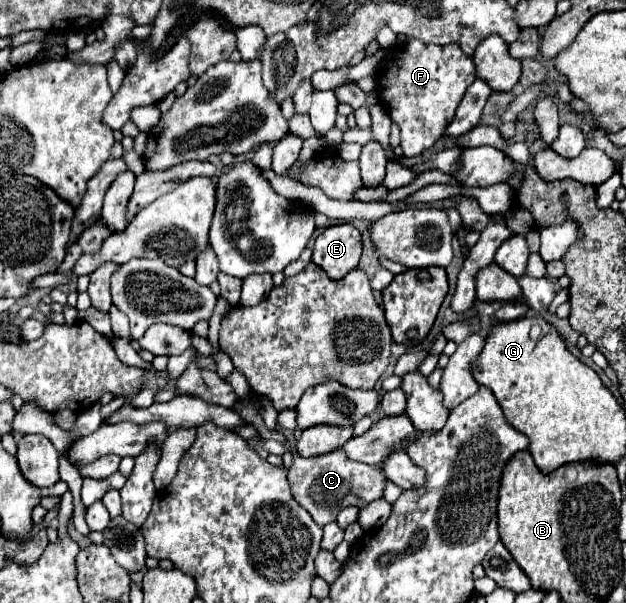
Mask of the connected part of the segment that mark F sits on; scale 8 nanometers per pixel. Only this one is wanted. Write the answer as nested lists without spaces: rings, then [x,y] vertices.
[[[409,39],[405,47],[397,47],[391,61],[383,63],[377,75],[379,101],[385,105],[389,117],[399,123],[405,157],[425,153],[443,137],[467,87],[477,79],[475,63],[457,45],[425,45],[417,39]]]

